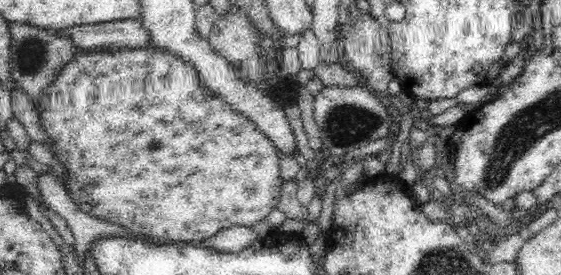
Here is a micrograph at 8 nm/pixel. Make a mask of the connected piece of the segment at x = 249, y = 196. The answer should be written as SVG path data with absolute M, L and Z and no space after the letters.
M151 44L149 48L142 47L141 49L135 48L135 50L128 50L127 48L119 48L119 50L109 48L109 50L99 50L99 52L75 50L71 60L61 68L54 81L42 90L37 111L41 115L41 127L47 133L48 140L52 142L53 156L66 168L63 177L64 187L83 212L105 222L118 224L123 228L133 230L135 234L142 234L148 238L199 243L203 242L205 238L215 236L225 228L233 226L252 227L257 222L265 220L269 212L277 208L281 196L281 186L284 182L279 175L281 157L277 158L279 156L277 147L271 143L265 134L261 134L261 130L257 130L257 126L253 122L249 122L249 118L235 112L227 102L223 102L211 90L201 86L199 73L192 64Z

